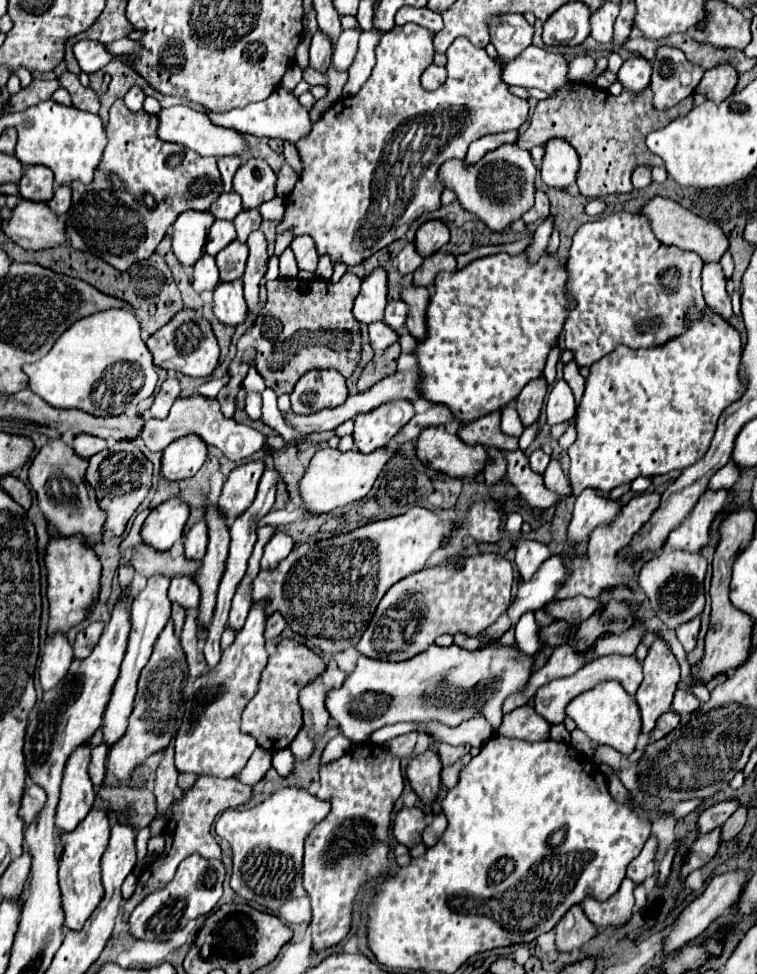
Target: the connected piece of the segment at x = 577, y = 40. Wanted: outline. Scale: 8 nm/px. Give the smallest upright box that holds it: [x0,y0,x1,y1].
[543,2,589,46]

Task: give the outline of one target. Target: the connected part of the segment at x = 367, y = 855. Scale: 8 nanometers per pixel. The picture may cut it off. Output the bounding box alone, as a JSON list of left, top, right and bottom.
[303,744,403,952]

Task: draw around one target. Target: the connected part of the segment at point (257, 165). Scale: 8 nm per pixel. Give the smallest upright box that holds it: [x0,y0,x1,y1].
[233,158,275,208]

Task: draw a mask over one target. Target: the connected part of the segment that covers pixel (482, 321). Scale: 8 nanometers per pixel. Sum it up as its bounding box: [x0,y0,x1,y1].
[413,252,575,426]

